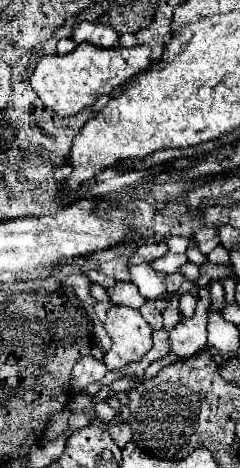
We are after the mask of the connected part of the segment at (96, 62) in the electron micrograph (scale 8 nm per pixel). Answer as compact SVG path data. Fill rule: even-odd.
M77 44L71 54L65 56L43 56L31 74L31 86L35 94L53 108L59 116L69 118L83 108L93 106L103 94L109 94L115 86L123 86L129 78L145 72L151 64L151 46L133 48L99 48L91 44Z

